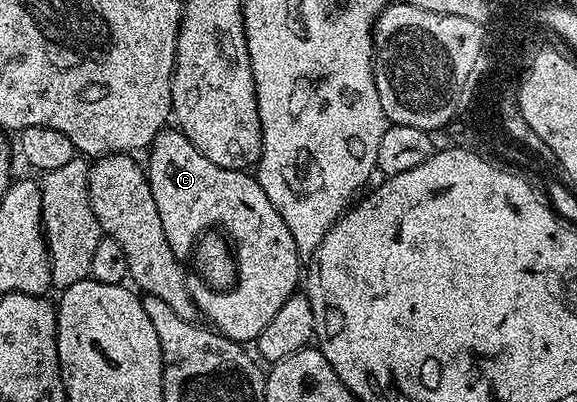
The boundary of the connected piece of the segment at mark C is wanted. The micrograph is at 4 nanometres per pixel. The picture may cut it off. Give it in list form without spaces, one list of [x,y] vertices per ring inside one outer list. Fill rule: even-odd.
[[[165,127],[148,146],[146,156],[154,207],[158,207],[158,219],[162,219],[170,251],[178,258],[187,258],[201,233],[213,226],[223,230],[234,246],[236,283],[230,291],[197,288],[194,300],[199,316],[205,317],[203,320],[222,337],[241,343],[255,342],[302,281],[302,254],[294,243],[294,235],[290,235],[290,227],[286,227],[274,203],[266,199],[266,191],[262,191],[251,172],[223,169],[210,163],[179,128]]]

